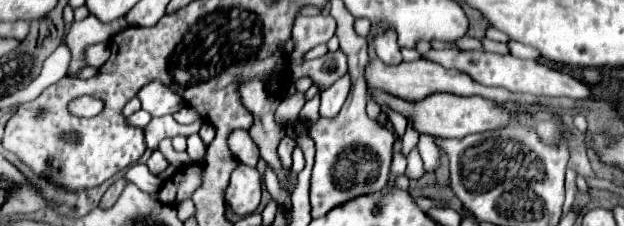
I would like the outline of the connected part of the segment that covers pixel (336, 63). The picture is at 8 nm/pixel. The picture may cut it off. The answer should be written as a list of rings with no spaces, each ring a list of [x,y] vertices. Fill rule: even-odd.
[[[340,48],[336,52],[326,52],[316,60],[288,66],[288,76],[292,82],[302,76],[308,76],[318,86],[320,92],[330,88],[346,72],[348,72],[348,56]]]

